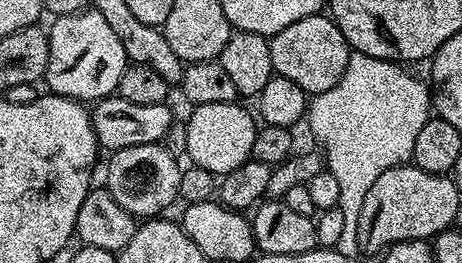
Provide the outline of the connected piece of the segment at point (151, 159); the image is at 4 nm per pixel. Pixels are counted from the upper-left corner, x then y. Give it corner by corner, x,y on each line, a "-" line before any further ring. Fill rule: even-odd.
161,143
125,147
108,156
109,168
105,171
104,186
135,217
157,217
179,199
179,177
182,164
-
145,215
145,216
141,216

